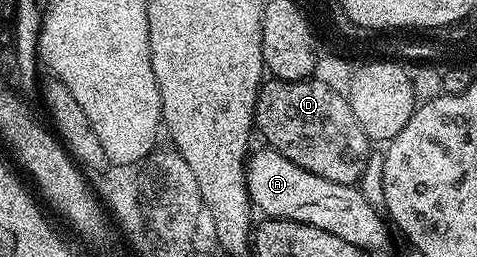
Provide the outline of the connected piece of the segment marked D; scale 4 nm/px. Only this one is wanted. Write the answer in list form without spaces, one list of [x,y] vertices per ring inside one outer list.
[[[268,79],[260,86],[256,100],[254,129],[265,137],[290,163],[330,179],[330,183],[356,185],[366,171],[370,142],[362,131],[347,96],[315,79],[277,81]]]

